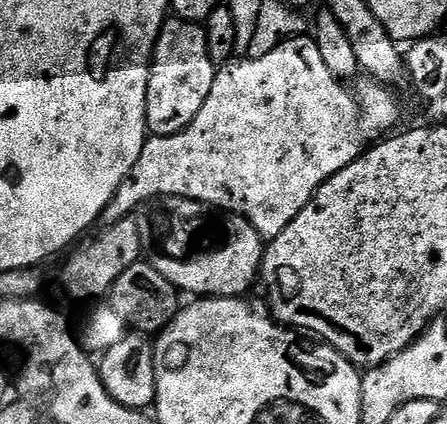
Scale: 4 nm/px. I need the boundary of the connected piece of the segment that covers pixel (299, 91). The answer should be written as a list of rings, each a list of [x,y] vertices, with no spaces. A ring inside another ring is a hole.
[[[295,35],[280,43],[278,49],[270,49],[266,57],[240,57],[223,64],[216,72],[206,105],[198,109],[198,117],[190,121],[185,131],[147,139],[138,161],[134,161],[134,169],[126,173],[118,193],[106,205],[103,222],[117,223],[135,216],[143,203],[169,195],[172,201],[202,203],[240,215],[254,225],[260,236],[271,241],[306,209],[314,193],[334,173],[346,169],[369,147],[381,142],[400,119],[400,103],[388,92],[391,90],[383,83],[364,81],[368,83],[362,84],[355,95],[348,88],[351,86],[330,73],[322,53],[318,53],[315,38]]]

